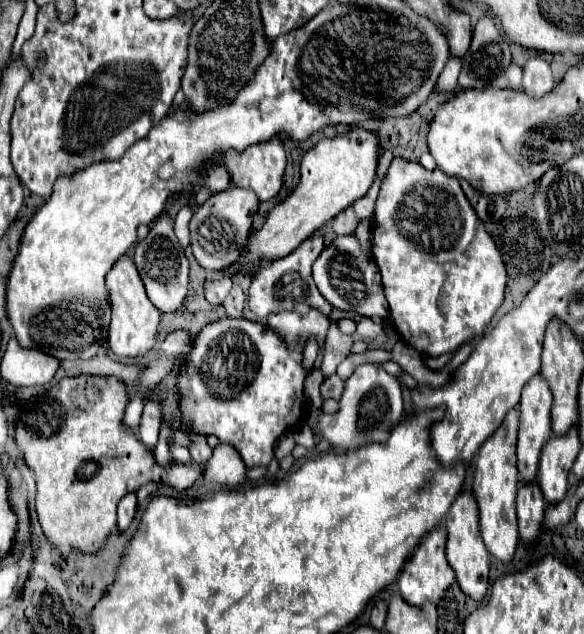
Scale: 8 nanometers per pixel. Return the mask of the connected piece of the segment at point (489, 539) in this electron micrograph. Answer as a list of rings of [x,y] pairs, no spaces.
[[[513,408],[507,412],[507,416],[503,418],[495,434],[479,446],[479,452],[473,462],[473,494],[479,504],[481,536],[491,556],[501,562],[511,562],[519,540],[517,516],[515,516],[515,498],[517,498],[517,484],[519,484],[517,454],[515,454],[517,428],[519,428],[519,414],[517,408]]]

